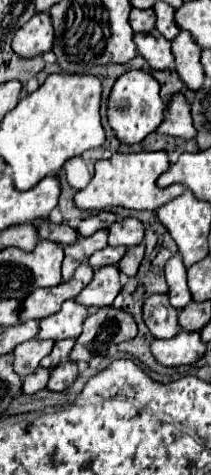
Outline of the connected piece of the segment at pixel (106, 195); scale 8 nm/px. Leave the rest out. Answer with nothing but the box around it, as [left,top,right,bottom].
[74,151,184,211]

